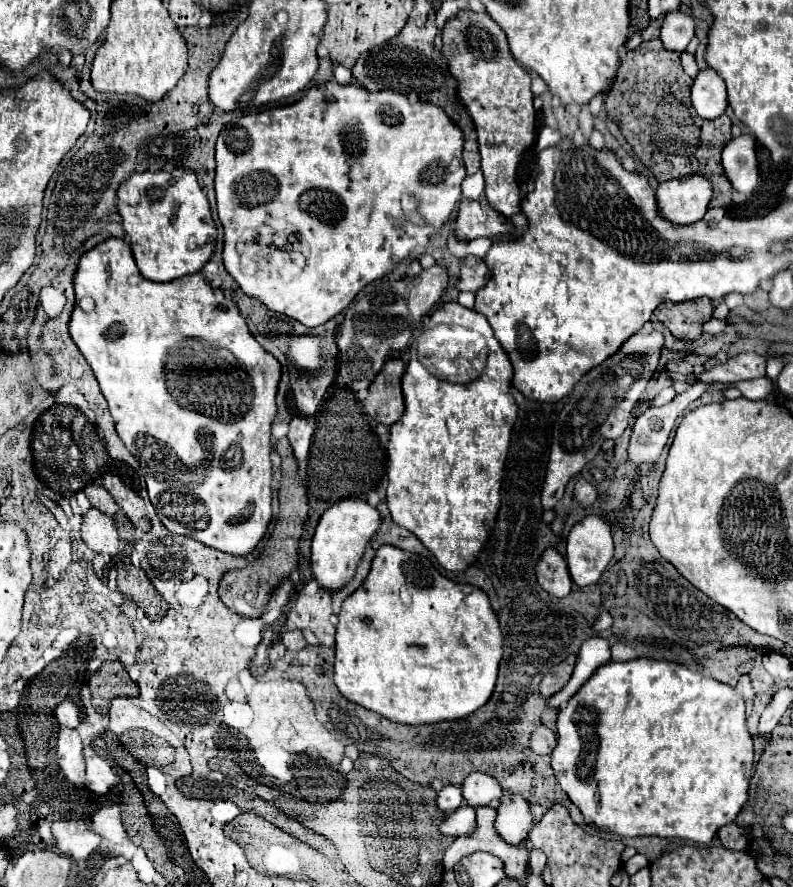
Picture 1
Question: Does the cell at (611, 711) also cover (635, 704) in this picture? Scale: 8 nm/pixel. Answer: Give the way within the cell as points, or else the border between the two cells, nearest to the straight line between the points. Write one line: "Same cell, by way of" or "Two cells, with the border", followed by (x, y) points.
Same cell, by way of (627, 718)

